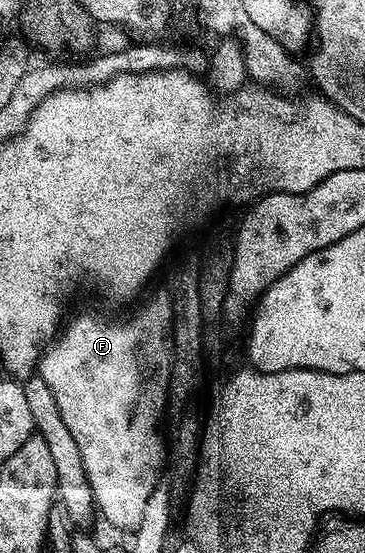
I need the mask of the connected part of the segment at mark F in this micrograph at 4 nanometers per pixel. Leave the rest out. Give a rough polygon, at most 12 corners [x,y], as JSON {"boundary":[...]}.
{"boundary":[[172,300],[77,314],[41,351],[96,513],[159,484]]}

